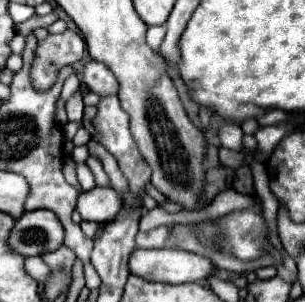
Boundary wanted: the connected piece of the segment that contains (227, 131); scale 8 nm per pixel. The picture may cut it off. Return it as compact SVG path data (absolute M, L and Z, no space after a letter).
M227 124L219 130L219 138L221 138L221 146L231 148L231 150L243 150L243 130L239 128L239 124Z

